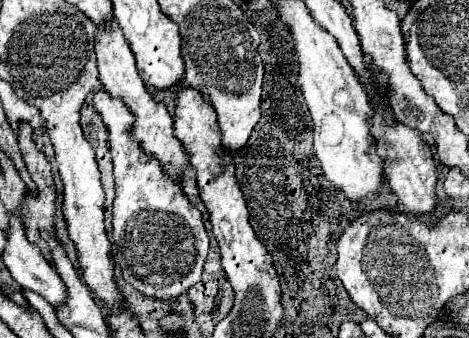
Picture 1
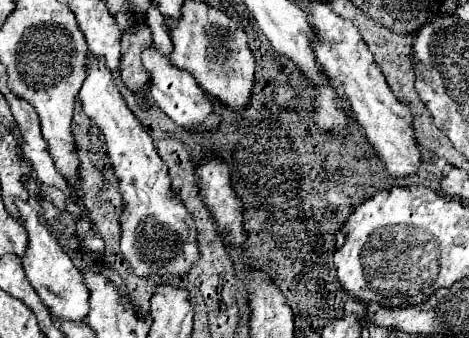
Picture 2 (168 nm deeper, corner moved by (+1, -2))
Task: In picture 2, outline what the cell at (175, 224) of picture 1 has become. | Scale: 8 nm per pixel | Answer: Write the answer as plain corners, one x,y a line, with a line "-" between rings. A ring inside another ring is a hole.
90,51
86,59
86,79
82,83
78,99
84,113
106,135
108,155
112,159
116,177
120,179
120,193
126,203
122,215
120,249
136,275
156,281
170,281
176,275
188,273
190,267
196,263
198,251
194,219
186,211
182,201
172,193
166,163
158,157
150,135
142,129
140,121
126,107
106,63
100,57
94,57

